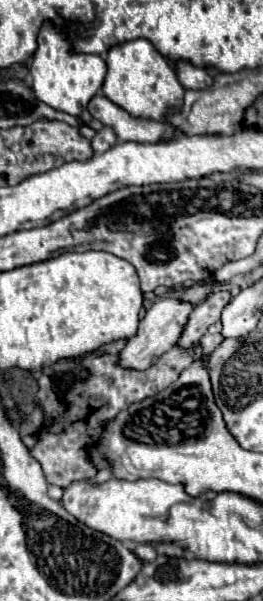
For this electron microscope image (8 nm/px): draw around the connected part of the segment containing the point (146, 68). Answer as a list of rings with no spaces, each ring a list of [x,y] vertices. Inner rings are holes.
[[[137,38],[127,40],[123,44],[115,44],[109,48],[105,62],[107,62],[107,76],[101,92],[111,102],[127,110],[131,116],[161,122],[163,118],[169,116],[169,110],[181,108],[185,88],[179,84],[171,62],[165,56],[161,56],[149,40]]]

